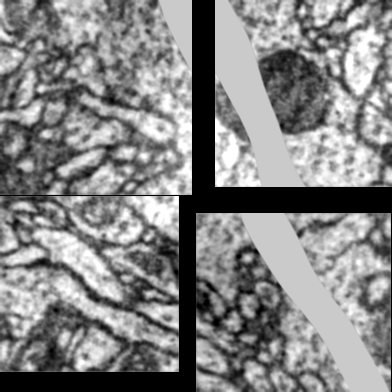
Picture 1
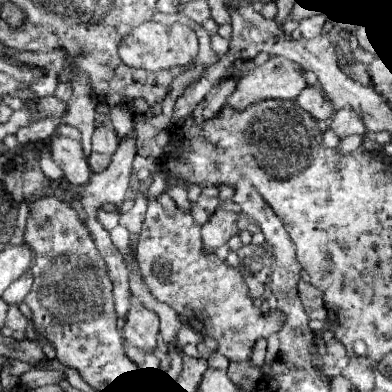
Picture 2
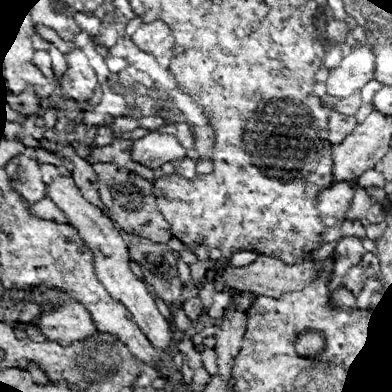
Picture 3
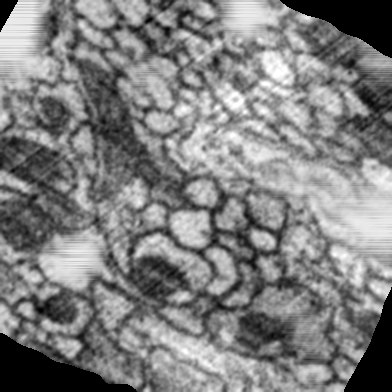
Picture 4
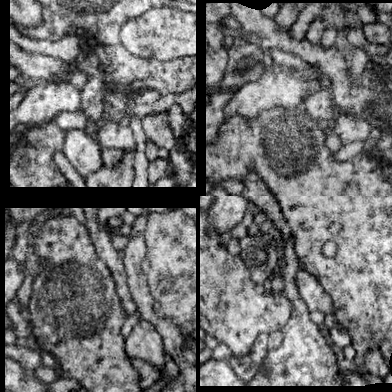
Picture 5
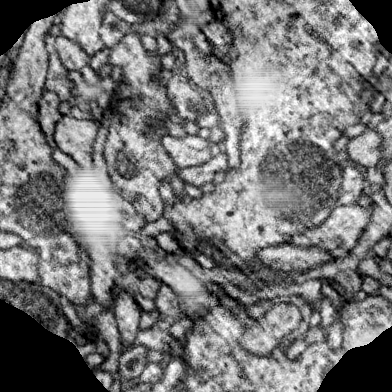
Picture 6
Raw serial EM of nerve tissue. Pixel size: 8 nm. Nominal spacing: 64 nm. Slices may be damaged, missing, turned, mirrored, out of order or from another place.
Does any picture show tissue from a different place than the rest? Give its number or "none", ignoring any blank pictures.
4

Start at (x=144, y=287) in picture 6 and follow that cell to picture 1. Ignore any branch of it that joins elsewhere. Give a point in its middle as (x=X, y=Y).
(x=232, y=323)

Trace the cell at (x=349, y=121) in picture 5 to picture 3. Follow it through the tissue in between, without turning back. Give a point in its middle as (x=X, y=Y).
(x=353, y=72)

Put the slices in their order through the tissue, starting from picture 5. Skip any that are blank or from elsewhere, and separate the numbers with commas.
5, 2, 6, 3, 1

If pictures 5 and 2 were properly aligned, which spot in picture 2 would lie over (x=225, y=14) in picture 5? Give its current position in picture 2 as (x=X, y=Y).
(x=216, y=11)

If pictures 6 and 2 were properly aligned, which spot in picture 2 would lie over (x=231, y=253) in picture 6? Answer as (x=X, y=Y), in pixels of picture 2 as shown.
(x=184, y=130)

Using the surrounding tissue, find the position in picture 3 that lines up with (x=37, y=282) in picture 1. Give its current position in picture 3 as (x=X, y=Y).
(x=42, y=237)

